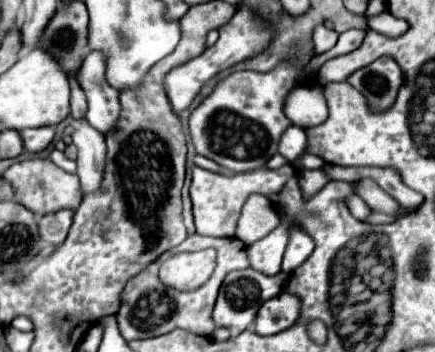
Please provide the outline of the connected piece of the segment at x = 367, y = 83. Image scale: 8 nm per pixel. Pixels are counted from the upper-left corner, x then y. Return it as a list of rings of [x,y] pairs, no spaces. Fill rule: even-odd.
[[[381,56],[369,66],[353,72],[347,82],[367,98],[373,110],[387,110],[395,102],[403,78],[397,62],[389,56]]]

